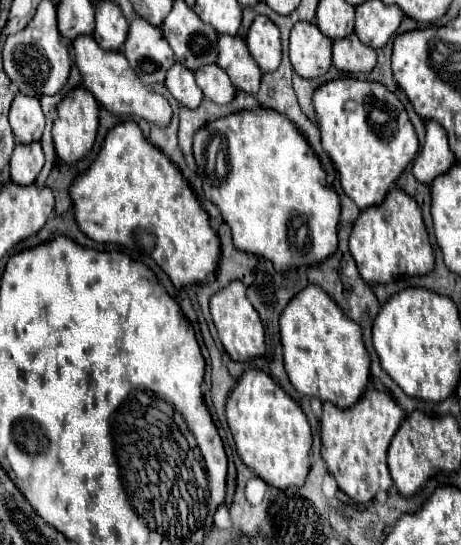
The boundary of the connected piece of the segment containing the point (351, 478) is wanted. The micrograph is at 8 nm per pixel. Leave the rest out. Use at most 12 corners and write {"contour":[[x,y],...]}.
{"contour":[[367,389],[323,403],[321,455],[365,503],[393,481],[387,447],[405,413]]}

